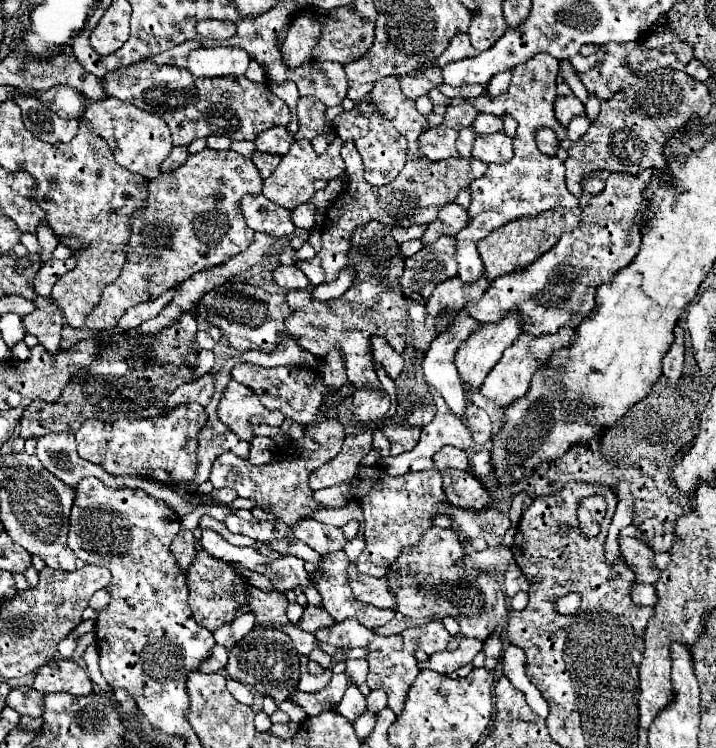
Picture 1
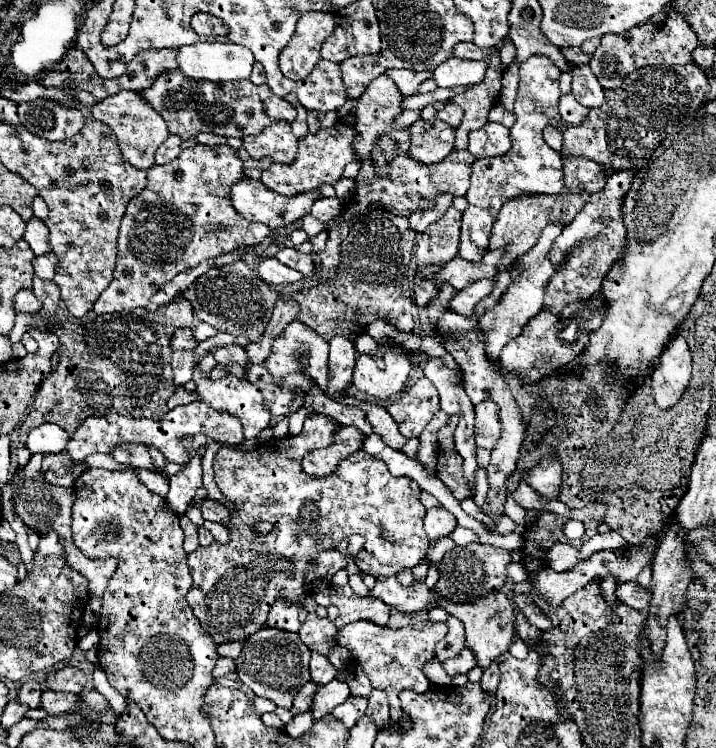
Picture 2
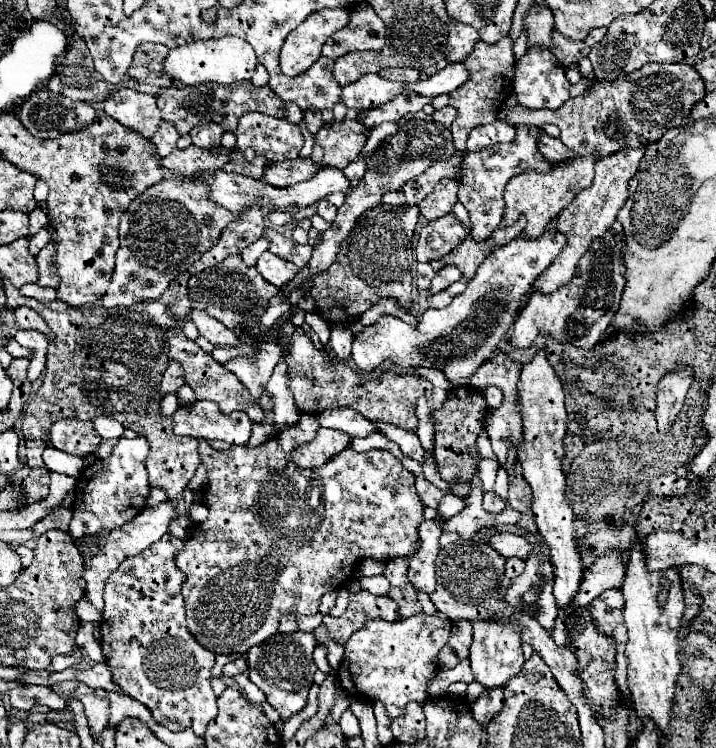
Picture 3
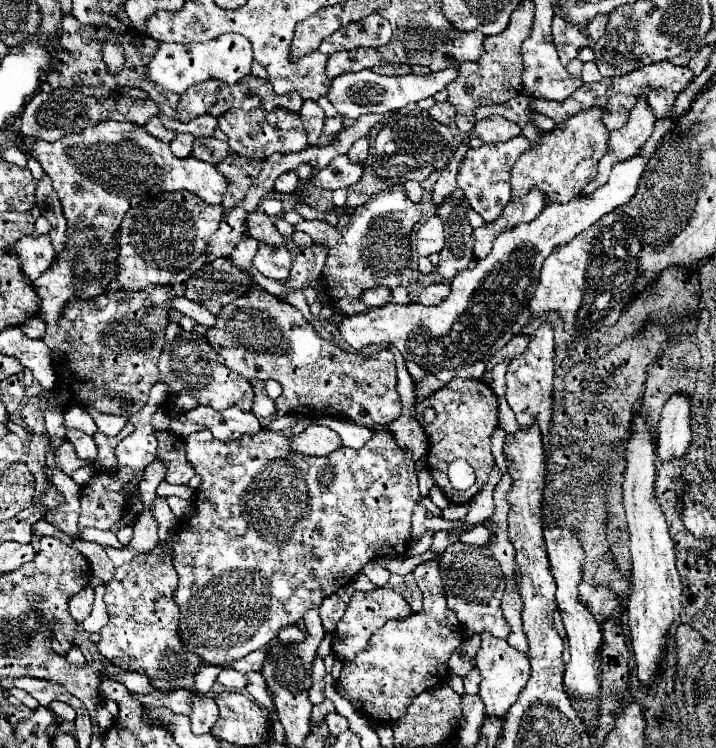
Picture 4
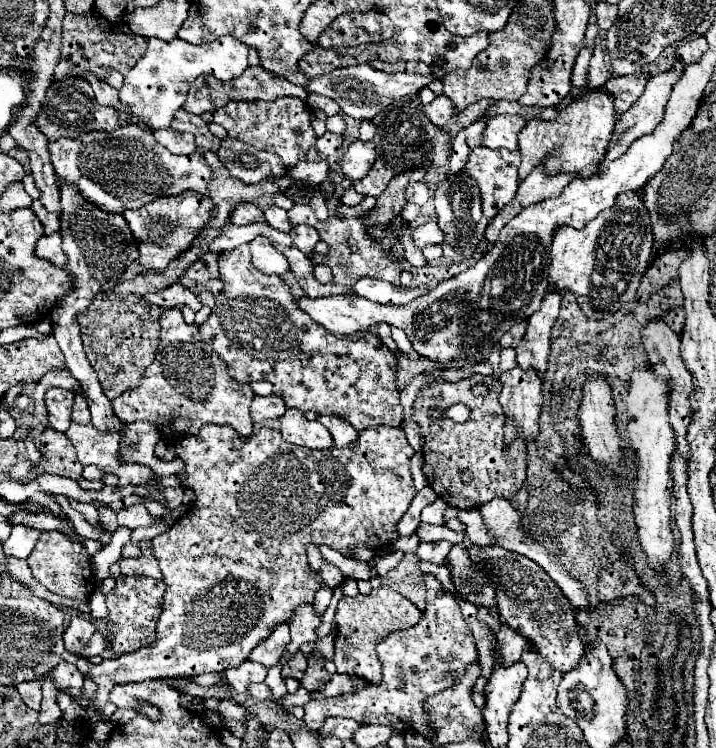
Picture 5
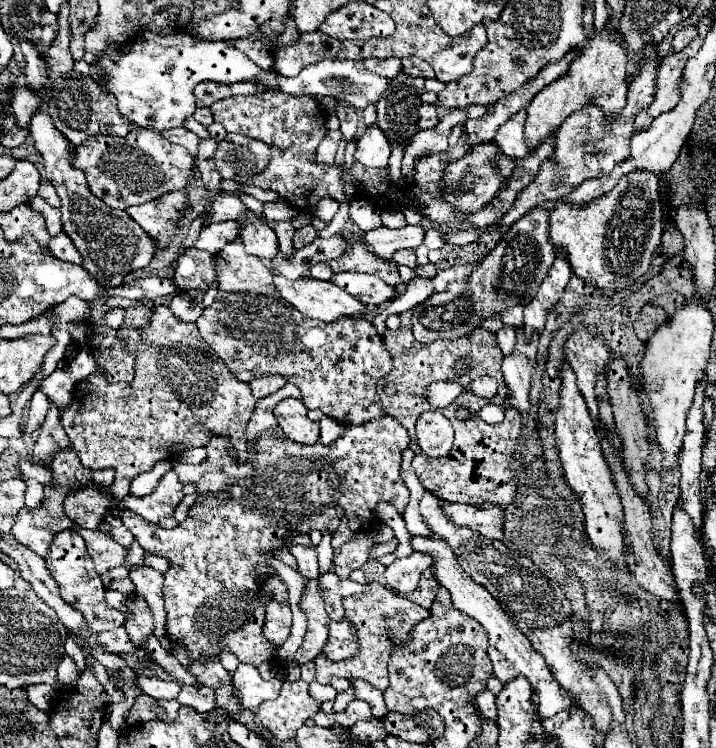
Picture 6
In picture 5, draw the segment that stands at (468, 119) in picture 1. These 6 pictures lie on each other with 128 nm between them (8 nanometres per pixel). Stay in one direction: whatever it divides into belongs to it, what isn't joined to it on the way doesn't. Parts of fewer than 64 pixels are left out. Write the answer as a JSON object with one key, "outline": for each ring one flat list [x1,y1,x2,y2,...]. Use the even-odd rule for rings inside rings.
{"outline":[[438,96,432,104,426,106,426,116,428,116,428,120,430,120,434,126,442,128,442,126,446,126,446,124,450,122,450,118,454,116,454,104,452,104,446,96]]}

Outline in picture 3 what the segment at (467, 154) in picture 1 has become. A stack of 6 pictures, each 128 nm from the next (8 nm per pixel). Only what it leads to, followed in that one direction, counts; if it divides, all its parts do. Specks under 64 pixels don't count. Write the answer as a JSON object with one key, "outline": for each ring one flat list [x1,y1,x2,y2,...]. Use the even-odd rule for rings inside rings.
{"outline":[[504,36,496,44,484,44,482,40,476,42,476,48,468,60,464,60,466,70,470,72,470,78,450,92,450,106,458,110,458,116,454,124,450,126,450,132,454,136,454,146,456,150,466,150,466,138,472,128,494,122,498,118,498,112,502,110,506,98,512,94,512,80,514,80,514,68,516,68,516,58,514,58,514,40,510,36]]}

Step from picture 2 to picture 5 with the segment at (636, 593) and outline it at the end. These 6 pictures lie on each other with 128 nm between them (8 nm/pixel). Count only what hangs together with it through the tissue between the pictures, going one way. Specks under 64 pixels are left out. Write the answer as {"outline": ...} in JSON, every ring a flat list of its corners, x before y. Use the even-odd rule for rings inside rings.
{"outline":[[494,498,494,500,486,502,486,504,482,504,478,510,480,510,480,514,482,514,484,526,486,526,486,530,488,530,488,534,490,534,490,538,492,538,494,544,498,544,498,546,502,546,502,548,506,548,506,550,518,552,518,554,522,554,522,556,526,556,526,558,530,558,530,560,534,560,536,564,540,564,540,566,548,572,548,576,560,586,560,590,566,594,566,598,568,598,576,608,588,608,588,598,586,598,586,592,582,590,580,582,574,580,574,578,570,578,570,576,566,574,566,570,554,560,552,554,548,554,548,550,546,550,540,542,530,540,530,538,520,530,520,526,518,526,518,522,520,522,520,512,512,506,510,500]]}

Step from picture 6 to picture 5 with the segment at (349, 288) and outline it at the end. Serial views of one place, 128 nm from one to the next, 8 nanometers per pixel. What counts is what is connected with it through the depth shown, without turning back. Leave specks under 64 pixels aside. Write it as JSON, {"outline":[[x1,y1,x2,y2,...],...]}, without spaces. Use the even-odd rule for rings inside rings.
{"outline":[[364,276,352,286,352,290,354,290,354,294,364,296,364,298,378,302,378,304,406,304,406,302,426,294,430,288,428,286,420,286,420,288,396,286,396,284,386,282,386,280]]}

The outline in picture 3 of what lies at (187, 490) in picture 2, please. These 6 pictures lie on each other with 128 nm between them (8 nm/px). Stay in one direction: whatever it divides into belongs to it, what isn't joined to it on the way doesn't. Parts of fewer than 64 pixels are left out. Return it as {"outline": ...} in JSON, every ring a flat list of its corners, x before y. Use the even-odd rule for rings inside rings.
{"outline":[[164,502,156,508,146,508,144,512,140,512,134,520,130,520,128,524,116,528,110,532,110,536,106,538,104,546,102,546,102,552,94,558,86,558,84,564,86,564,86,598,102,612,104,610,104,602,102,602,102,592,104,592,104,584,108,580,108,574,114,572,114,568,118,568,118,564,128,558,128,556,134,556,138,552,142,552,144,548,148,548,150,544,154,544,156,540,160,540,166,532,168,532,168,524,176,518,176,510,174,510,174,504,170,502]]}

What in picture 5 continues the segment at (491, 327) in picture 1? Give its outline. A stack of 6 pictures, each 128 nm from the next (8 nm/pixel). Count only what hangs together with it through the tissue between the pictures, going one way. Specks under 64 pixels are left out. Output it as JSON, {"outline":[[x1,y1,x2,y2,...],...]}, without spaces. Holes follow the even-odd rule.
{"outline":[[670,68,670,70,666,70,664,74,658,74,658,76,654,76,654,78,648,80,644,94,632,104,632,108,630,108,628,112,624,112,624,114,618,118,616,128,614,128,614,134,612,134,612,140,610,140,610,146,608,146,608,152,606,152,604,160,600,162,600,168,598,168,600,172,602,172,604,168,608,168,608,166,606,166,608,162,612,162,612,160,616,160,620,154,624,154,624,152,628,150,628,146,630,146,636,138,646,136,648,132,652,132,652,130,656,128,656,124,660,124,660,120,662,120,662,116,664,116,664,108,666,108,668,96,670,96,670,90,672,90,672,84,676,84,676,80,680,78,680,72,682,72,682,68]]}

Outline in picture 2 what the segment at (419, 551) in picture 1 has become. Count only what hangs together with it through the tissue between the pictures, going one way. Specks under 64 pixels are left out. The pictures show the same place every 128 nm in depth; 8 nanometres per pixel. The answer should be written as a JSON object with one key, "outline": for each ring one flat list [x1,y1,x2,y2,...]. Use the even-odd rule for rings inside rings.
{"outline":[[440,538,440,540,428,550,428,558,430,558,434,564,438,564,438,562,442,560,442,556,444,556,450,548,454,548,454,542,452,542,450,538],[496,592,492,596,486,596,484,600,478,600,474,604,452,604,448,600,442,600,438,606,446,608,448,614,456,616,462,620,466,628,466,638,468,638,468,648,474,652,478,666,486,670,492,662,498,662,500,656,504,656,510,646,514,644,516,638,516,604,502,592]]}

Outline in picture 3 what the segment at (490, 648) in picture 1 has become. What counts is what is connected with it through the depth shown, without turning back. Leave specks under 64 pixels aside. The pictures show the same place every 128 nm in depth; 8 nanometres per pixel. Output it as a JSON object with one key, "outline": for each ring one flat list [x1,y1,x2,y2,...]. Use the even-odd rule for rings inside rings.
{"outline":[[484,690,484,694,472,704,472,716,482,728,488,728,490,722,496,718,496,714,502,710,502,706,504,706,502,690,500,692]]}

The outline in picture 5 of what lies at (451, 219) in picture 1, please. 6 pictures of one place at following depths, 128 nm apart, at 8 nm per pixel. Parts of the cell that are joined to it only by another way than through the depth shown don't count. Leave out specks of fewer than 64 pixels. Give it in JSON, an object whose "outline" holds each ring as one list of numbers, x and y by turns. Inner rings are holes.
{"outline":[[426,222,420,224,418,228,414,228,412,232,412,240,416,244,416,248,424,248,428,244,442,244,442,230,438,228,436,222]]}

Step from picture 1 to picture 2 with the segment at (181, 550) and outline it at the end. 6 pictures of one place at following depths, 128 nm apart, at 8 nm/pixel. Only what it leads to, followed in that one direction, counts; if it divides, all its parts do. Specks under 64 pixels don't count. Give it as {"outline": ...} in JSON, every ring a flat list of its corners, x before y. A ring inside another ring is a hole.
{"outline":[[182,516,180,518,180,526,184,530,184,550,186,552,192,552,196,550,200,544,198,544,198,526,188,518,188,516]]}

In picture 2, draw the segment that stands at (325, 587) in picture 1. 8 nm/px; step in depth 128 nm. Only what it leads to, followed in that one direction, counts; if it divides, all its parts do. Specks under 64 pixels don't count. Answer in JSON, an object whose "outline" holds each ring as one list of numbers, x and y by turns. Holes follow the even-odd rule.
{"outline":[[350,586,332,588,330,590,330,600,340,610,338,618,334,620,334,624,338,628,342,628,350,622,356,622,356,620,372,620,372,622,382,624,382,626,388,624,390,608,382,600,356,596]]}

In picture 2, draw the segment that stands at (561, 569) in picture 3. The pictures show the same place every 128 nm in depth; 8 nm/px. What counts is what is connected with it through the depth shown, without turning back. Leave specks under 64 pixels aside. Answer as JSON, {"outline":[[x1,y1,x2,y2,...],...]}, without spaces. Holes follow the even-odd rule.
{"outline":[[544,456,534,468,530,468,524,476,524,482,530,484,542,500,558,500,562,486,562,464,552,456]]}

